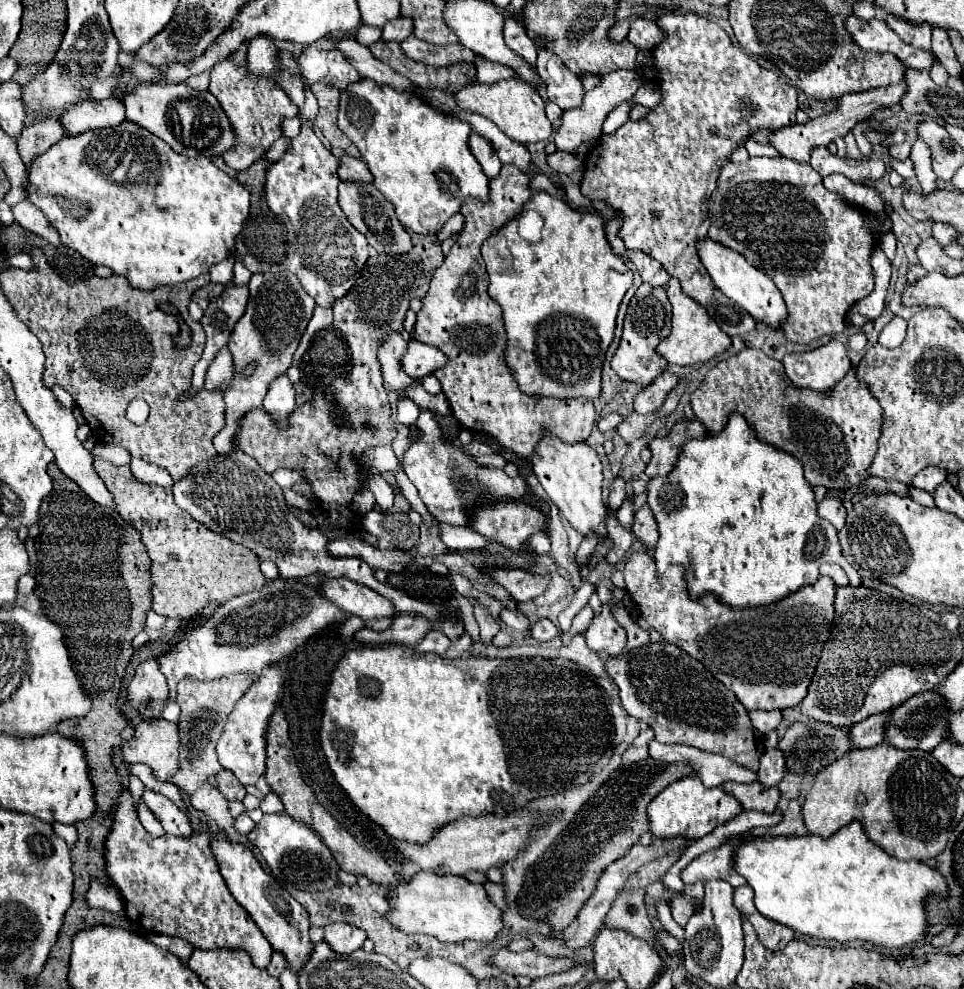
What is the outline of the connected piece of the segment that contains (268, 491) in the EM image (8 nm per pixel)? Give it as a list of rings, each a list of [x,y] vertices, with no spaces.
[[[233,449],[231,453],[215,455],[211,461],[203,461],[203,465],[195,465],[195,469],[191,469],[183,481],[173,483],[173,497],[175,503],[199,523],[239,545],[249,547],[259,559],[273,561],[279,567],[279,575],[283,579],[307,577],[313,573],[323,573],[323,577],[329,579],[345,577],[375,589],[393,601],[397,611],[417,611],[429,619],[439,619],[437,605],[413,599],[387,583],[379,583],[365,561],[353,557],[333,557],[327,553],[329,539],[317,529],[303,525],[295,517],[291,507],[285,505],[281,487],[259,467],[253,457],[247,457],[243,451]]]

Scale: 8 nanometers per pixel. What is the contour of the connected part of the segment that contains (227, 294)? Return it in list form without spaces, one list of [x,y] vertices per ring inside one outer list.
[[[231,285],[217,299],[213,299],[209,303],[209,307],[205,309],[205,317],[203,317],[201,325],[207,335],[207,345],[205,345],[201,359],[193,367],[193,379],[191,379],[193,391],[203,389],[207,365],[211,365],[211,361],[215,359],[219,349],[223,349],[227,345],[233,325],[239,321],[239,317],[245,311],[247,297],[249,297],[249,289],[245,285],[241,285],[241,287]]]

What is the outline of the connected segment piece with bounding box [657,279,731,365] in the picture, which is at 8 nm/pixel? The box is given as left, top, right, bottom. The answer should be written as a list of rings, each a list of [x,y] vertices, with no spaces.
[[[669,279],[667,283],[667,297],[673,307],[673,319],[671,319],[671,333],[657,345],[657,353],[667,359],[667,363],[675,365],[695,365],[695,363],[705,363],[713,359],[715,355],[721,355],[731,347],[731,339],[727,333],[719,329],[719,325],[707,315],[707,311],[697,305],[691,297],[687,297],[681,291],[679,281]]]

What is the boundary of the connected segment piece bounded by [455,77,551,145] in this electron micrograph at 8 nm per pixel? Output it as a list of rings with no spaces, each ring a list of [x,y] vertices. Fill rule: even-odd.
[[[503,79],[493,85],[475,83],[471,87],[463,87],[455,93],[455,99],[461,109],[469,109],[491,119],[507,137],[515,139],[517,143],[537,143],[547,141],[551,137],[551,123],[545,117],[545,103],[541,95],[521,79]]]

